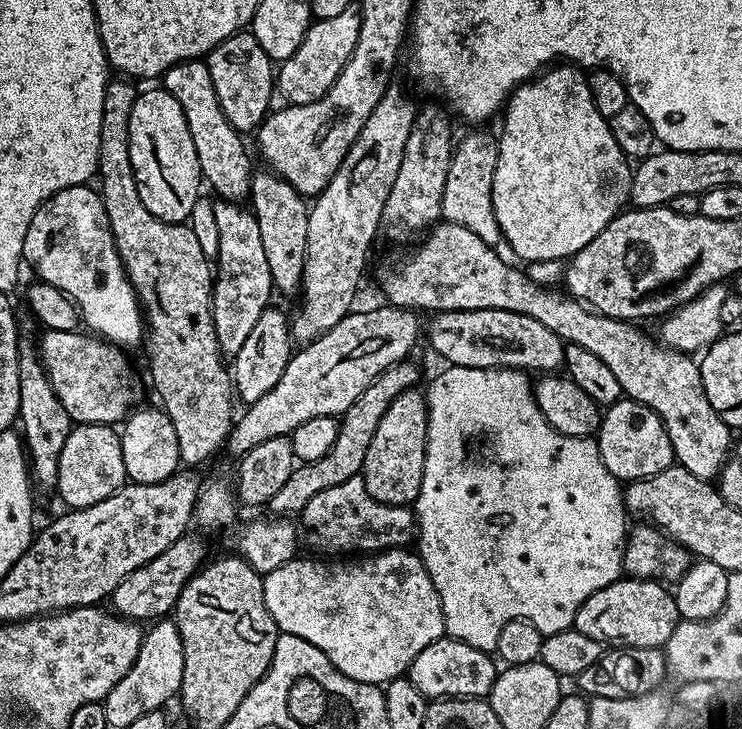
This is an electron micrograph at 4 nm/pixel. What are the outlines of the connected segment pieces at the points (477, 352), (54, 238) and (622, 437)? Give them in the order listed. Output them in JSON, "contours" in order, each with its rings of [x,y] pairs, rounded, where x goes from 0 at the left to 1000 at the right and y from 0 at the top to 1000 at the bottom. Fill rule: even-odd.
{"contours":[[[[628,425],[627,428],[586,429],[574,447],[575,471],[588,483],[596,486],[612,505],[699,505],[713,513],[744,513],[759,501],[761,471],[747,458],[747,453],[736,453],[730,442],[714,436],[709,431],[698,431],[687,425]]],[[[119,252],[94,255],[89,261],[78,261],[61,280],[50,288],[46,299],[40,299],[40,310],[32,328],[31,361],[38,362],[54,377],[61,390],[84,398],[102,417],[108,428],[112,449],[120,457],[139,464],[147,473],[174,480],[197,461],[197,446],[183,409],[183,401],[167,373],[167,361],[154,332],[154,321],[148,316],[148,305],[143,299],[143,283],[137,277],[133,262]]],[[[840,546],[817,560],[809,578],[806,608],[811,634],[817,634],[817,645],[822,645],[822,650],[827,650],[837,661],[850,661],[876,656],[881,650],[892,650],[892,645],[907,641],[908,636],[903,595],[898,595],[898,584],[892,579],[892,573],[887,573],[887,568],[881,568],[881,562],[876,562],[876,557],[865,557],[858,549]]]]}

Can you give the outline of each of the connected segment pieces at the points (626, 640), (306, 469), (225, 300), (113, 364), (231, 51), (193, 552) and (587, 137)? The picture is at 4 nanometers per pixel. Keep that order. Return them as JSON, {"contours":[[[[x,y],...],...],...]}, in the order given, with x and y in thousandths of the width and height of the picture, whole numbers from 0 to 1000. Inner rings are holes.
{"contours":[[[[837,793],[822,804],[811,804],[784,831],[774,860],[790,875],[842,889],[895,889],[903,870],[918,855],[910,816],[894,800],[881,796]]],[[[555,498],[532,499],[528,505],[520,506],[504,524],[499,524],[493,535],[488,535],[488,546],[482,546],[482,551],[477,551],[477,557],[472,557],[472,562],[466,562],[462,571],[457,572],[456,601],[450,601],[450,612],[445,612],[443,620],[434,628],[429,628],[429,634],[395,641],[391,656],[385,656],[385,663],[380,665],[380,672],[369,678],[364,693],[365,701],[372,701],[368,704],[408,704],[410,695],[418,689],[418,683],[423,683],[423,678],[434,678],[434,672],[445,672],[445,667],[456,667],[456,661],[466,661],[466,656],[477,656],[489,649],[493,617],[499,612],[499,601],[504,601],[504,590],[515,568],[520,568],[531,546],[559,534],[565,528],[561,525],[569,521],[567,501]]],[[[299,273],[288,278],[288,299],[294,305],[294,348],[288,358],[286,435],[294,475],[307,491],[326,480],[337,451],[348,443],[353,425],[364,421],[365,412],[361,410],[369,406],[364,359],[358,359],[358,337],[353,337],[348,305],[333,284],[323,284],[329,283]]],[[[113,453],[61,454],[58,460],[59,462],[51,466],[51,487],[59,498],[61,513],[67,519],[67,529],[73,529],[73,540],[78,540],[78,551],[84,551],[84,557],[89,560],[89,568],[97,575],[98,583],[150,582],[156,584],[171,576],[179,561],[185,558],[183,547],[189,543],[183,516],[178,512],[178,499],[167,490],[171,487]]],[[[325,41],[305,52],[278,78],[283,108],[288,112],[288,129],[294,129],[294,145],[305,156],[305,167],[325,184],[340,184],[354,170],[364,154],[364,129],[369,119],[369,85],[348,63],[338,41]]],[[[259,734],[243,735],[240,743],[218,754],[213,765],[197,771],[197,776],[186,776],[186,782],[181,782],[170,793],[164,793],[164,798],[159,798],[148,819],[155,844],[166,845],[168,850],[205,853],[212,848],[225,846],[236,835],[248,801],[256,798],[256,793],[270,783],[278,768],[274,743]]],[[[765,85],[756,86],[753,91],[756,93],[745,92],[743,96],[729,97],[721,107],[702,114],[691,125],[690,130],[685,133],[682,147],[677,154],[679,171],[674,176],[674,189],[671,184],[670,225],[664,241],[666,298],[670,299],[678,329],[693,340],[693,346],[698,348],[698,354],[704,359],[713,362],[730,359],[732,357],[760,359],[775,351],[779,343],[784,343],[784,337],[790,337],[790,332],[801,332],[801,326],[806,326],[806,321],[811,321],[815,310],[827,298],[842,289],[849,274],[853,226],[849,224],[848,215],[842,214],[841,207],[833,200],[833,195],[827,195],[821,160],[806,156],[806,145],[801,145],[801,134],[795,129],[791,103],[780,92]]]]}

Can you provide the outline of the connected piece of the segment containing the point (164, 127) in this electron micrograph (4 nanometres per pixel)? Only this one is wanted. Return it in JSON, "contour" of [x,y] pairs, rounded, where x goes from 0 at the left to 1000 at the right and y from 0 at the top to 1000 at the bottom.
{"contour":[[[199,118],[185,130],[181,151],[175,151],[175,228],[186,255],[186,272],[197,281],[197,288],[230,307],[252,303],[261,277],[272,267],[272,243],[267,211],[261,211],[261,195],[256,191],[256,173],[251,173],[251,156],[240,145],[240,134],[218,118]]]}

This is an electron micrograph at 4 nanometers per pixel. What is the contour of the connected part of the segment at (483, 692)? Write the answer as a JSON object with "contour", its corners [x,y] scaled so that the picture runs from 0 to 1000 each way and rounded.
{"contour":[[[594,875],[580,881],[580,886],[574,886],[563,903],[558,903],[550,915],[547,931],[563,941],[566,951],[578,963],[652,957],[663,948],[671,926],[671,915],[658,900],[662,898],[654,890],[640,889],[621,878]]]}

